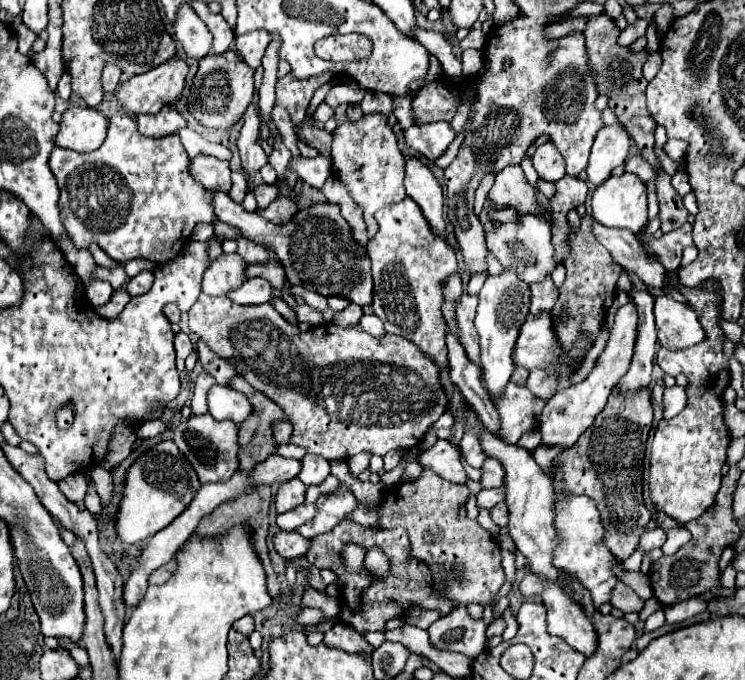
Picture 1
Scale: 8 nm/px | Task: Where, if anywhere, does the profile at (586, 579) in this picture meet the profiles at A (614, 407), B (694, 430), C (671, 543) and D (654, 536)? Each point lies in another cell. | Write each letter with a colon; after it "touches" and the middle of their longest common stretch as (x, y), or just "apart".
A: touches (599, 516)
B: apart
C: apart
D: apart

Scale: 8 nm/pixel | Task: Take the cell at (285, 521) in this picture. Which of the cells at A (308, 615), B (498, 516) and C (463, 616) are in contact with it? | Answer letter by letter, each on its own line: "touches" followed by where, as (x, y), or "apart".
A: apart
B: apart
C: apart

